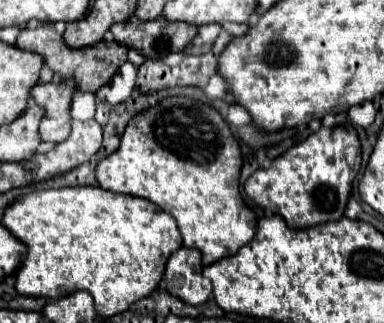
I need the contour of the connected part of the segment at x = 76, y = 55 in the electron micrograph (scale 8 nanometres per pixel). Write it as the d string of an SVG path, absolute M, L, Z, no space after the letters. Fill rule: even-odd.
M41 25L35 29L23 29L17 43L23 51L33 51L39 53L45 59L45 65L51 67L55 73L61 75L61 79L67 77L75 77L77 81L77 89L81 91L89 91L89 93L97 93L99 87L103 87L105 83L111 81L111 77L117 73L117 69L121 67L121 63L127 61L127 47L125 45L111 45L107 47L105 41L91 45L91 47L81 47L81 49L71 49L65 45L63 37L59 33L55 33L53 25ZM117 51L117 55L115 55Z

